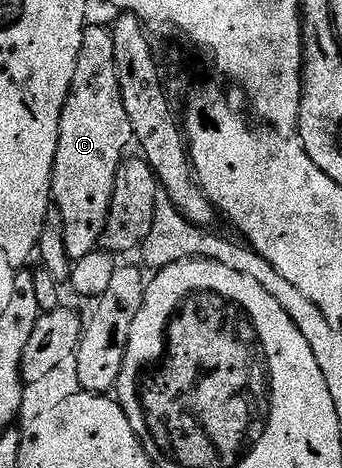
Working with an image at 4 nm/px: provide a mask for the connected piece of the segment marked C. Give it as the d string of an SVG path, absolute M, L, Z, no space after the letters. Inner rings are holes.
M87 24L76 75L72 75L72 87L60 115L54 170L50 172L52 205L60 211L62 220L62 248L68 251L71 262L84 259L84 255L99 248L112 205L116 171L127 156L126 148L134 144L132 123L128 123L121 95L112 35L105 24Z

